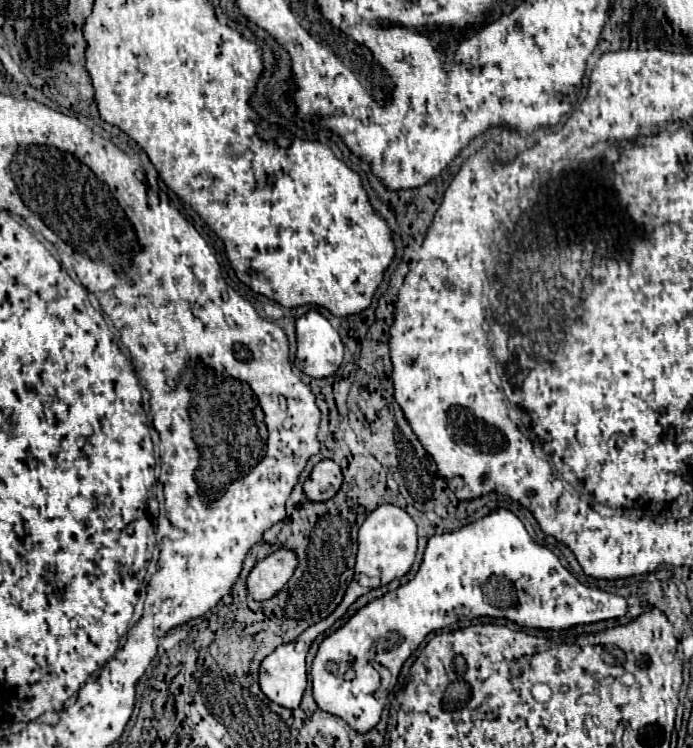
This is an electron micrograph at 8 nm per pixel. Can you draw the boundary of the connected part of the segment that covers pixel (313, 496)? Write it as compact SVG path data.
M332 460L318 462L310 476L304 480L304 494L312 502L326 502L330 500L342 486L342 470Z

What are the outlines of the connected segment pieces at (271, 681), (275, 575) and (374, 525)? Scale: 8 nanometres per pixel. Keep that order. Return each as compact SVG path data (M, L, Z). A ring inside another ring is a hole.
M354 580L354 582L346 588L346 594L344 594L342 602L336 606L336 610L334 610L334 614L330 614L330 618L324 618L322 622L316 622L314 626L310 626L310 630L304 630L294 642L278 646L270 656L266 656L266 658L262 660L260 672L258 672L258 682L260 682L260 690L262 690L272 702L276 702L276 704L280 704L280 706L284 706L284 708L298 708L298 704L300 704L300 700L302 700L302 694L304 694L304 690L306 690L306 664L304 664L304 658L306 658L306 652L308 652L310 644L314 642L314 638L316 638L318 634L322 634L324 630L328 630L328 628L348 610L348 606L350 606L358 596L362 596L362 594L366 594L366 588L362 588L362 586L358 584L358 580Z
M278 550L256 566L246 576L246 590L254 600L268 600L278 594L290 580L296 568L296 554L292 550Z
M382 504L368 514L364 524L358 530L358 554L356 554L356 574L364 572L366 576L390 576L402 578L416 556L416 524L406 510L394 504Z

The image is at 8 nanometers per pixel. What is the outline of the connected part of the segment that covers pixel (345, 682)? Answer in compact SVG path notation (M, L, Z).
M498 508L486 514L484 518L470 522L458 530L432 536L424 550L420 570L410 582L402 584L394 592L386 592L384 596L368 602L344 626L340 626L336 632L332 632L320 642L320 648L312 662L314 700L324 712L340 716L358 732L368 732L378 724L382 708L386 704L386 696L390 692L386 690L382 670L386 668L390 672L392 676L390 686L394 686L402 664L416 650L416 646L434 630L446 628L458 620L472 620L480 616L508 618L524 628L562 630L576 624L620 618L624 614L626 614L626 600L622 596L580 584L560 564L560 558L552 550L536 544L530 538L518 516L514 516L506 508Z

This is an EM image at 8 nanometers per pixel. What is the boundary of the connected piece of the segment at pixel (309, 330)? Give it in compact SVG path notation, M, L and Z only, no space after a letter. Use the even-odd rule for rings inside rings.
M308 310L296 320L296 342L296 366L306 376L326 378L338 370L344 346L338 332L318 310Z

